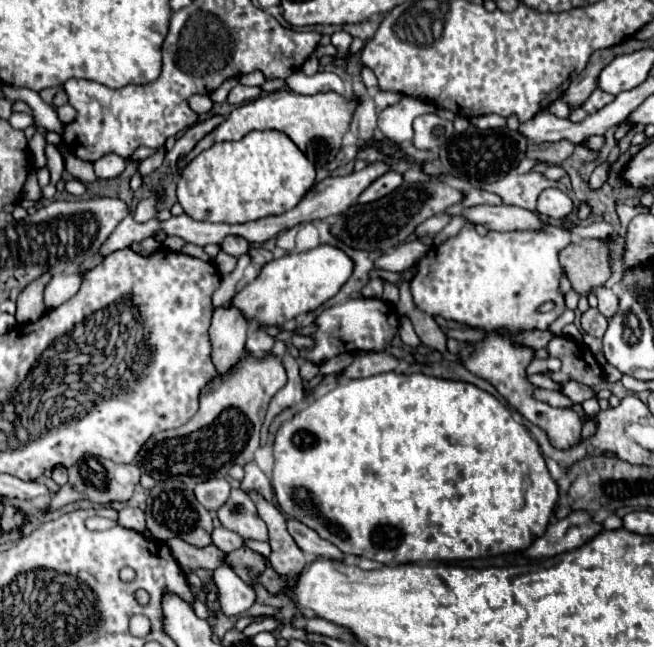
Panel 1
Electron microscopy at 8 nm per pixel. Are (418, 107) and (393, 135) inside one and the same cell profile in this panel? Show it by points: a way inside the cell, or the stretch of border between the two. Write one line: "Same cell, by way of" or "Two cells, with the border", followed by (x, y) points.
Same cell, by way of (403, 120)

